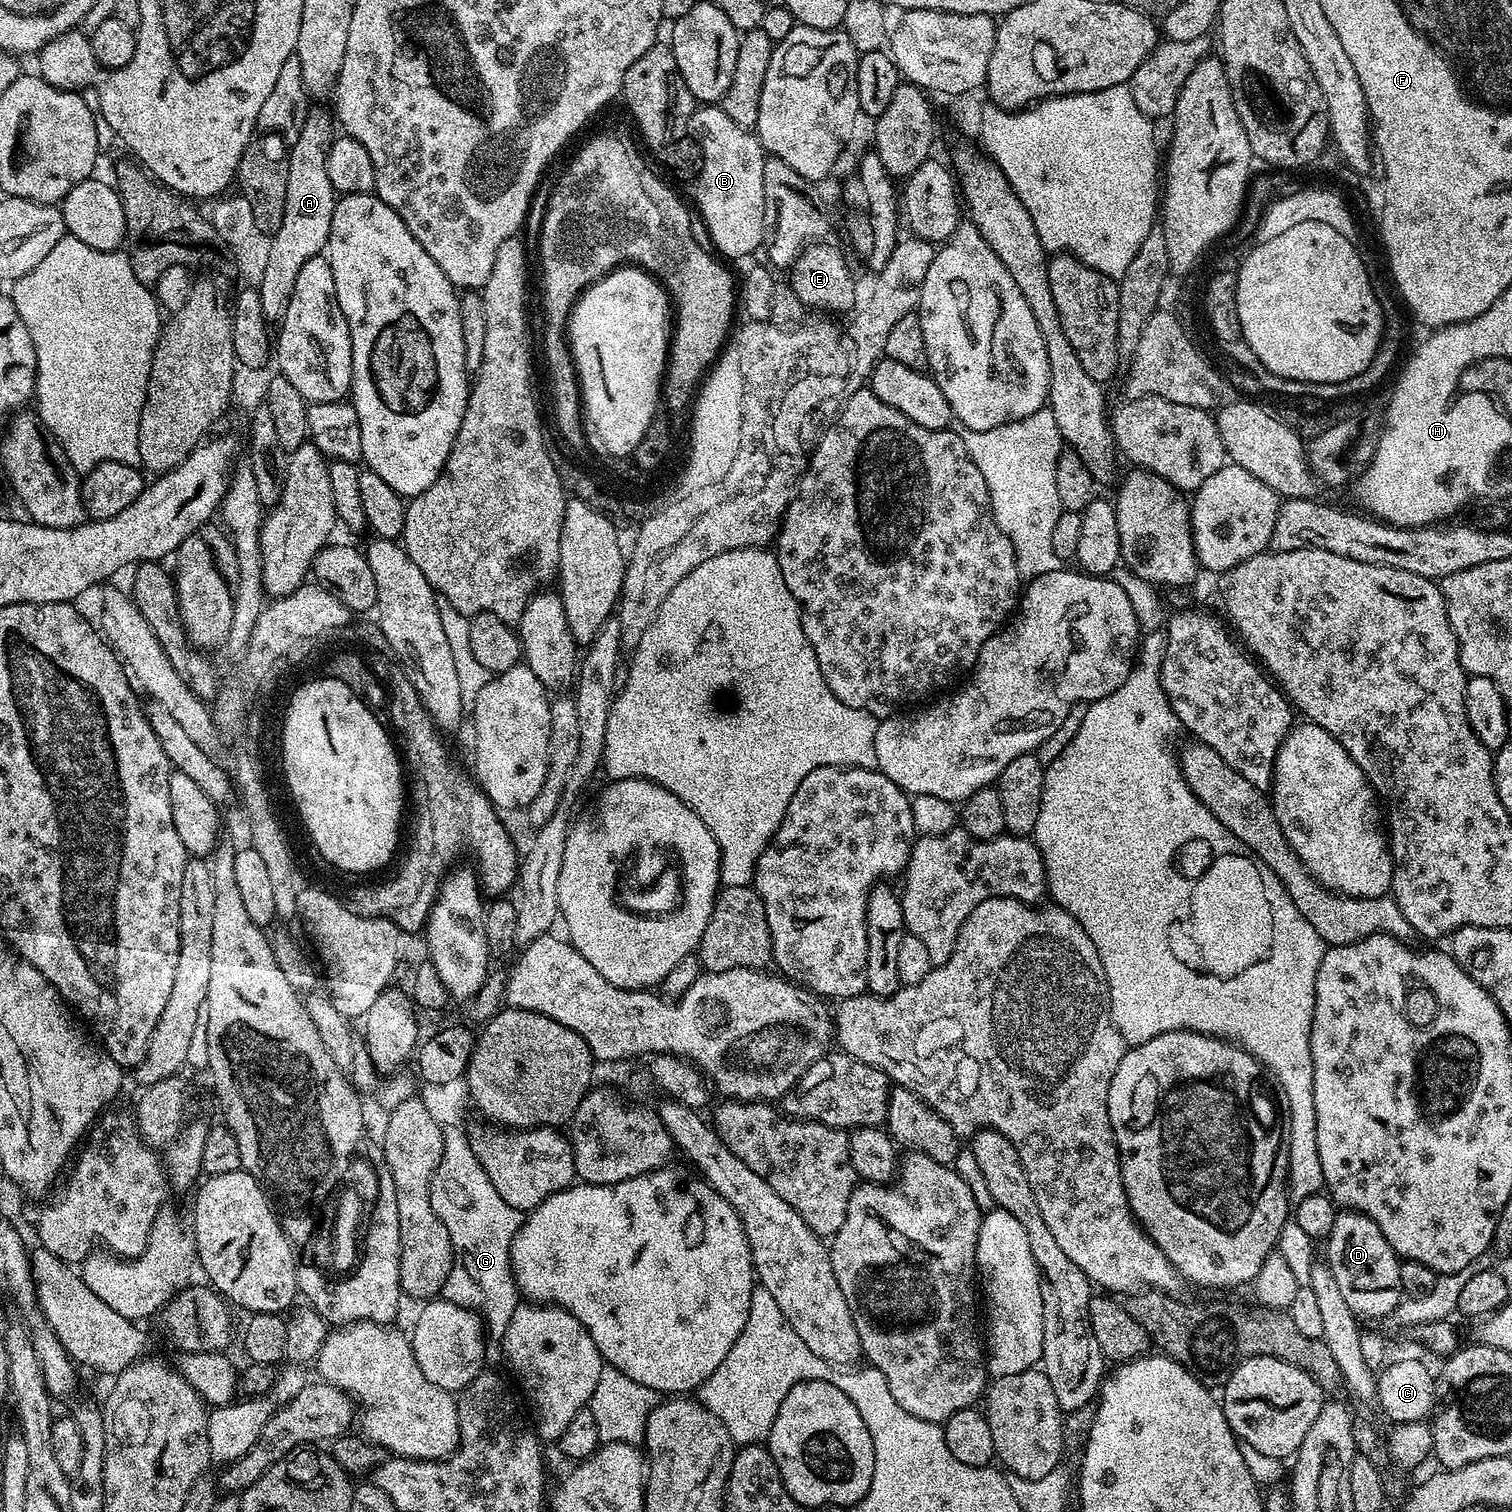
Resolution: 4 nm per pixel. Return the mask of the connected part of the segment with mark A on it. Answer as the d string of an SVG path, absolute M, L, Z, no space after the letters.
M309 107L308 117L302 122L302 130L291 141L288 150L288 177L286 178L286 214L282 214L282 226L271 236L270 248L262 263L258 291L263 314L269 322L283 320L294 294L294 282L310 258L321 255L328 247L330 218L334 218L334 206L338 194L330 186L326 175L326 158L334 139L334 116L324 108Z

